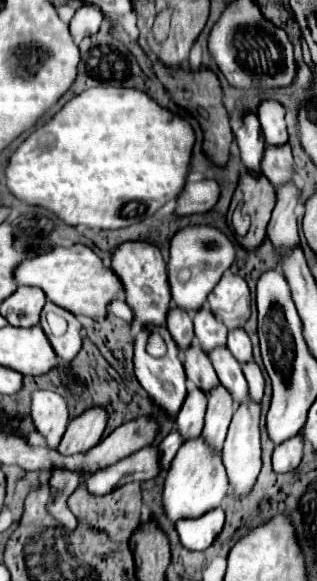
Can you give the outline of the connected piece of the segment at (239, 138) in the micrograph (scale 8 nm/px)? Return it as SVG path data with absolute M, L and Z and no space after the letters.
M246 112L242 122L244 122L242 128L236 132L236 142L240 146L242 162L250 172L260 174L260 158L264 154L264 136L262 136L256 112Z

